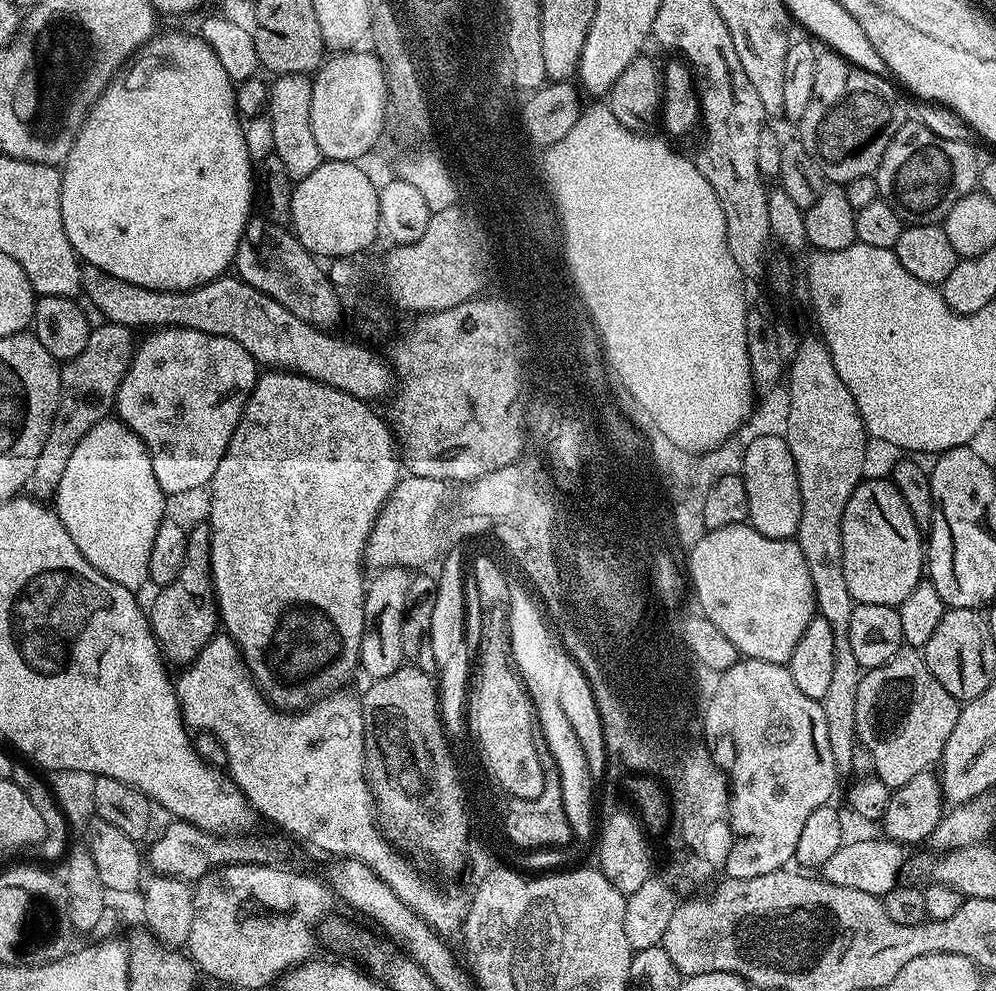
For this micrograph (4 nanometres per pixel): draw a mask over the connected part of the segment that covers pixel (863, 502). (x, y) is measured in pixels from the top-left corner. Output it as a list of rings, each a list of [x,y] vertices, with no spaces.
[[[865,478],[854,490],[854,494],[850,494],[850,502],[846,502],[846,510],[842,514],[842,571],[846,573],[846,586],[856,604],[873,604],[874,606],[896,608],[903,600],[910,598],[910,594],[921,584],[922,577],[926,572],[926,544],[922,539],[922,529],[914,522],[914,514],[910,514],[910,506],[906,506],[902,494],[898,494],[898,490],[892,485],[891,479],[871,480],[871,478]]]

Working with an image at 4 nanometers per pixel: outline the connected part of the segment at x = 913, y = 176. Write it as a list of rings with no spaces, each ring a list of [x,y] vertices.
[[[903,124],[894,134],[882,162],[875,170],[879,199],[887,202],[905,225],[940,224],[950,214],[954,202],[978,184],[976,152],[964,140],[947,140],[924,124]]]

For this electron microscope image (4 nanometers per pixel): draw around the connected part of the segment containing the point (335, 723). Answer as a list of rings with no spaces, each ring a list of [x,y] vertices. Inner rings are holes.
[[[226,634],[212,636],[210,642],[206,642],[198,655],[183,665],[179,672],[180,677],[177,675],[174,683],[184,723],[197,733],[212,733],[225,747],[226,771],[240,787],[240,793],[248,799],[257,817],[265,816],[282,831],[313,844],[320,852],[329,852],[332,858],[357,860],[370,866],[370,870],[374,870],[374,874],[378,874],[378,878],[382,878],[382,882],[386,882],[386,886],[394,890],[394,894],[398,894],[414,914],[421,916],[441,936],[452,938],[455,932],[457,935],[463,929],[469,897],[463,896],[456,888],[439,888],[434,881],[427,880],[376,829],[378,809],[376,797],[368,784],[364,713],[357,697],[355,700],[348,690],[337,690],[320,697],[303,710],[277,710],[257,688],[256,680],[244,665],[240,648]]]

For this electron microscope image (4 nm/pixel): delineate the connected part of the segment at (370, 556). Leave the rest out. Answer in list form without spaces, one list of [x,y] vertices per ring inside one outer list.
[[[411,474],[401,475],[374,522],[368,545],[364,547],[365,565],[372,570],[400,567],[420,570],[423,564],[435,561],[438,554],[438,528],[434,528],[434,508],[446,506],[442,498],[450,498],[450,488],[445,481]]]

